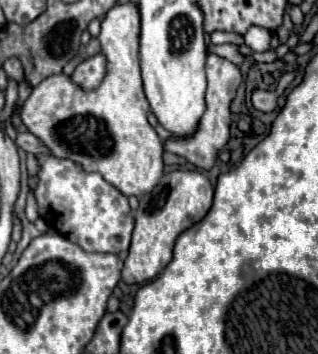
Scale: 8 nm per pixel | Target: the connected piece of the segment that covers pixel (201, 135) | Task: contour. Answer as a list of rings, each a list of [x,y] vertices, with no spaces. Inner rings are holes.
[[[210,54],[206,60],[206,78],[208,78],[208,90],[206,90],[206,112],[200,120],[198,130],[194,132],[192,138],[170,138],[164,142],[164,150],[184,156],[190,164],[202,168],[202,170],[210,170],[216,162],[216,154],[220,148],[226,146],[228,138],[230,138],[230,102],[236,96],[238,86],[242,84],[242,74],[238,70],[236,64],[232,64],[226,58],[220,58],[218,54]]]

